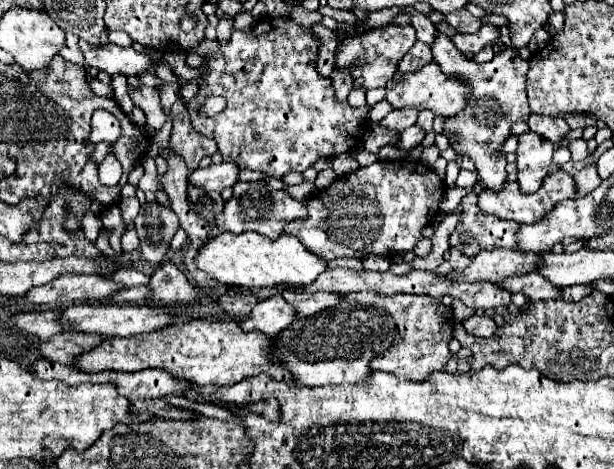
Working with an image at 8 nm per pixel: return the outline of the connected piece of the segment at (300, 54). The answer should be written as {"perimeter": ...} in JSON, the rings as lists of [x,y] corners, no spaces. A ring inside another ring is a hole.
{"perimeter":[[[274,18],[271,22],[258,22],[248,30],[232,30],[228,44],[216,44],[216,40],[202,40],[196,54],[204,58],[204,82],[200,84],[198,96],[188,102],[188,112],[192,116],[192,126],[206,138],[218,142],[218,152],[226,162],[238,164],[238,168],[250,168],[258,172],[268,172],[276,178],[294,170],[304,172],[318,158],[332,158],[348,152],[358,144],[364,130],[364,116],[368,108],[350,108],[348,102],[336,102],[330,78],[322,78],[316,72],[318,60],[318,40],[312,36],[310,28],[296,26],[290,18]],[[218,58],[224,66],[218,66]],[[208,96],[224,96],[228,100],[226,108],[214,116],[200,116],[200,106]]]}

